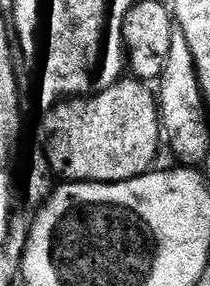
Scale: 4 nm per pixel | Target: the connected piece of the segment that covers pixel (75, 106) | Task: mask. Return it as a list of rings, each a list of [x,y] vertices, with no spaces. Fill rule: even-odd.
[[[123,78],[108,90],[93,96],[79,96],[63,100],[45,113],[46,148],[44,155],[52,166],[55,177],[62,182],[79,184],[115,184],[143,176],[155,167],[158,143],[163,143],[164,129],[160,123],[160,100],[149,92],[147,85],[137,78]]]

